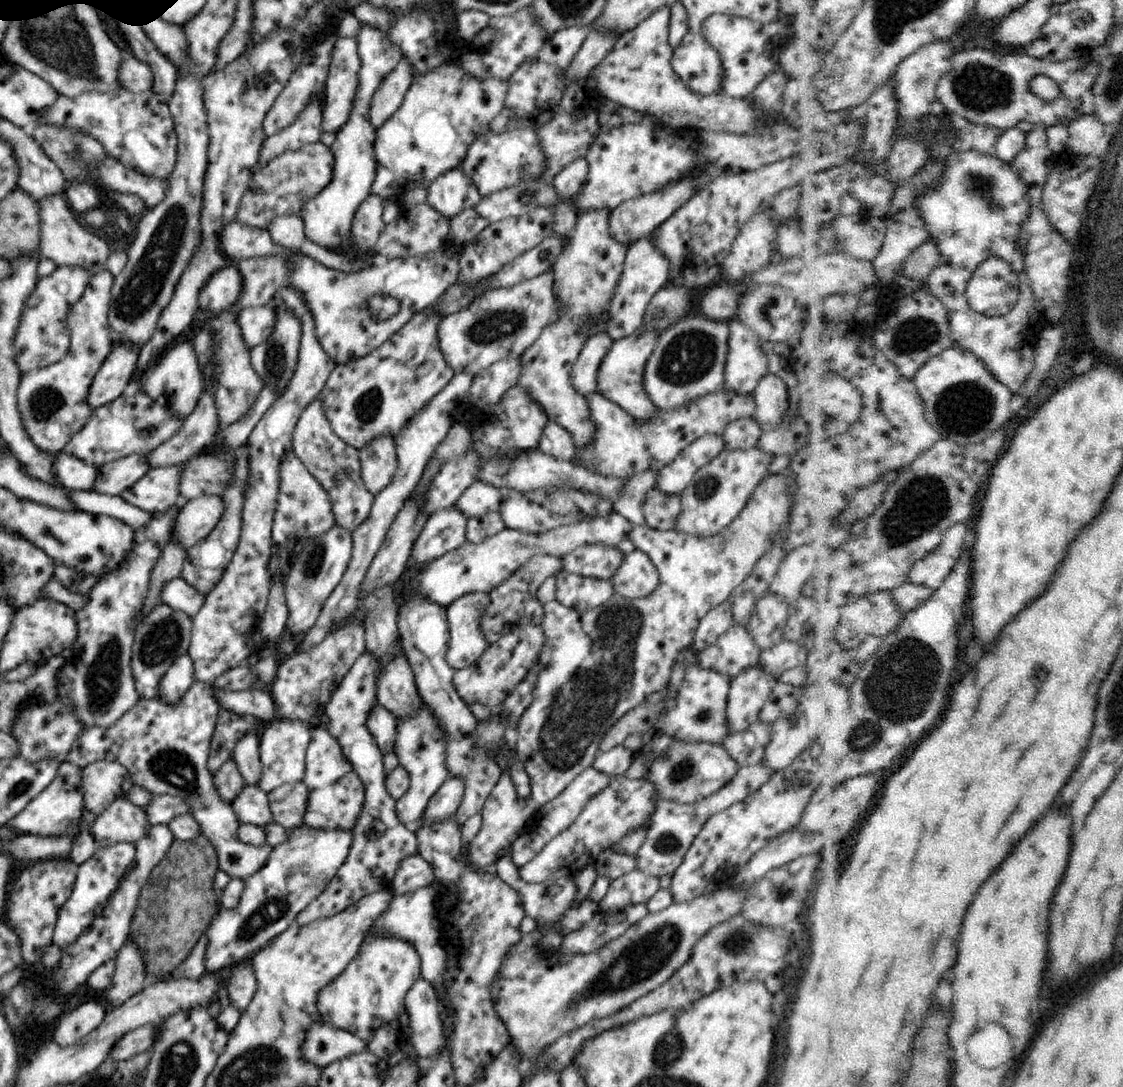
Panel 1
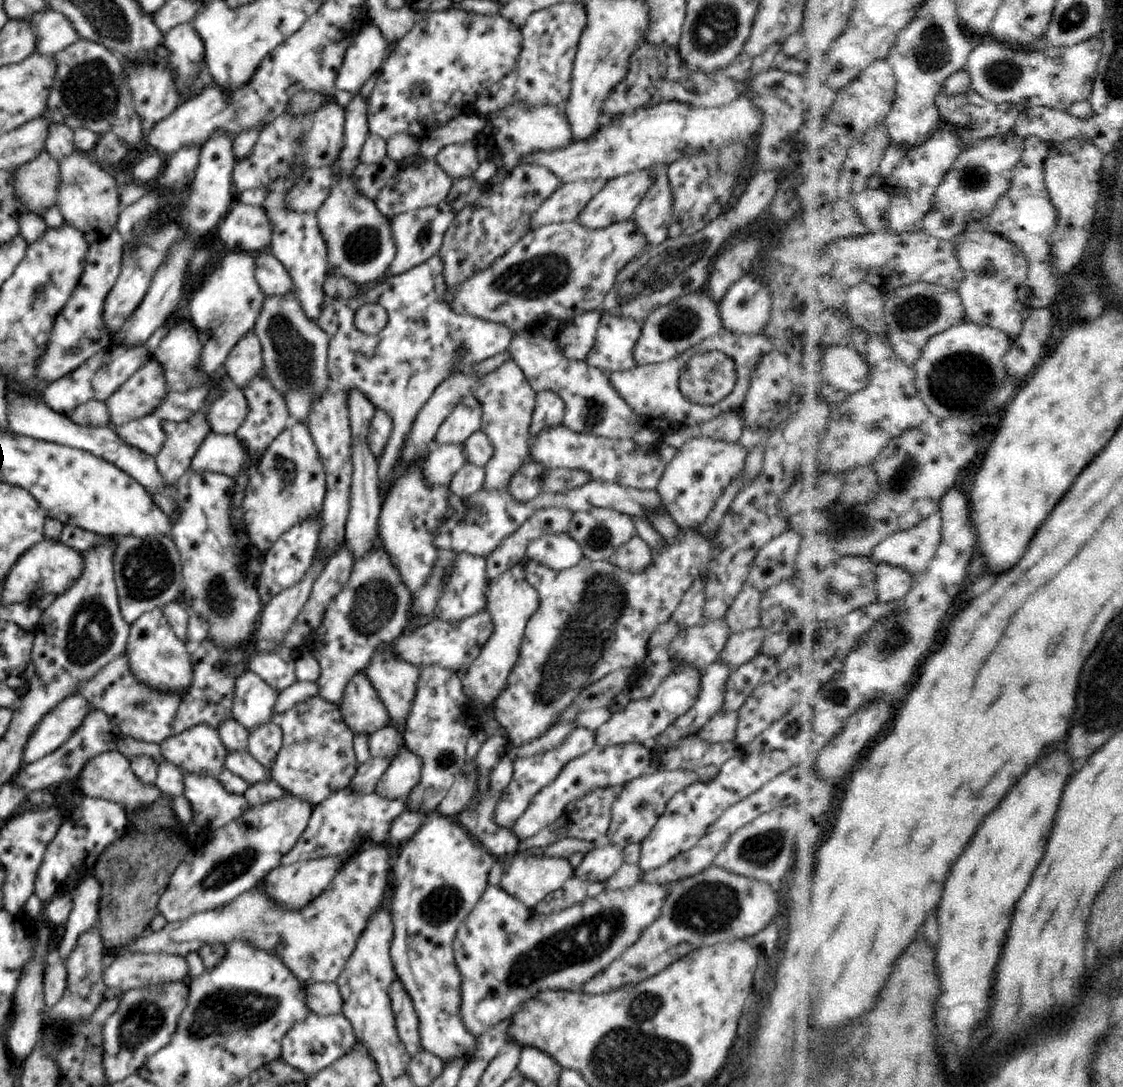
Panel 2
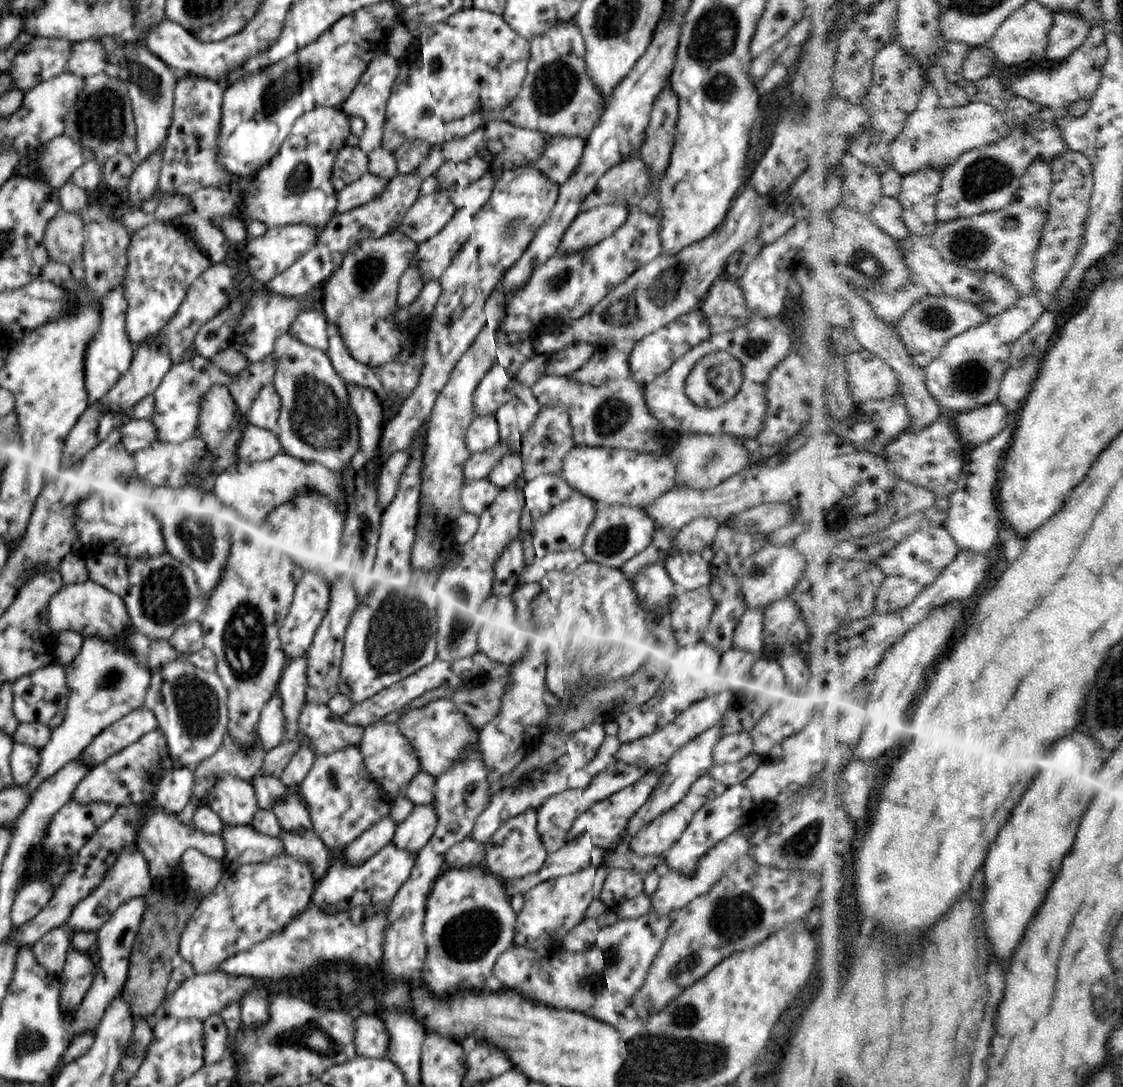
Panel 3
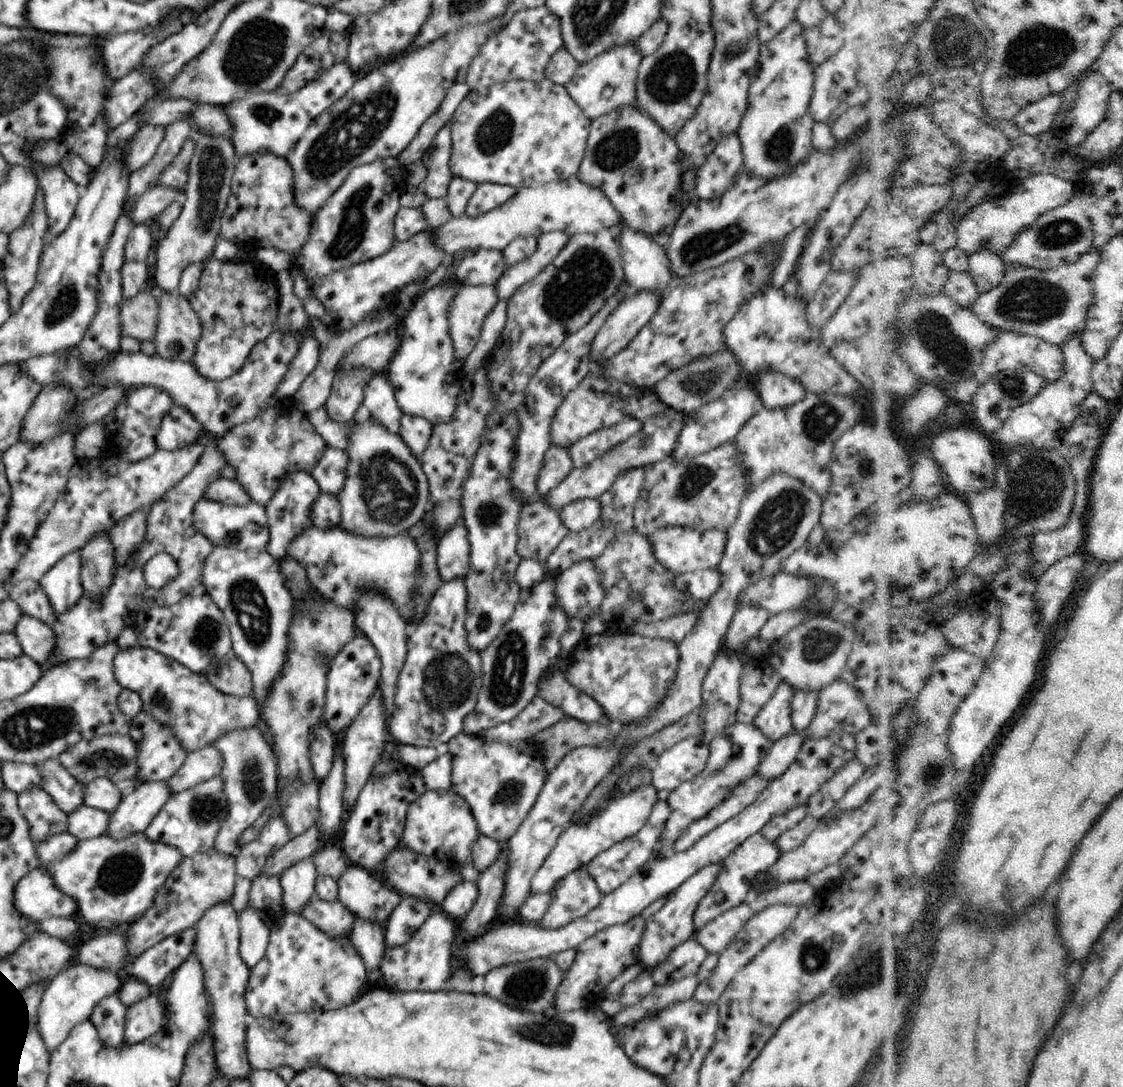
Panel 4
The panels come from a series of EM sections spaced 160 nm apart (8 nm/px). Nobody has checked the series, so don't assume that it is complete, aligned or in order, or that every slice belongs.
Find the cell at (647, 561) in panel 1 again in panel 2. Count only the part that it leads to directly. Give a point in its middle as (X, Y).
(635, 557)

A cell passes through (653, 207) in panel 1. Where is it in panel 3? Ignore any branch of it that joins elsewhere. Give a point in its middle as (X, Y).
(589, 229)

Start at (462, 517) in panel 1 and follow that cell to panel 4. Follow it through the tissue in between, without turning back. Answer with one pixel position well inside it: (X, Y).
(656, 440)

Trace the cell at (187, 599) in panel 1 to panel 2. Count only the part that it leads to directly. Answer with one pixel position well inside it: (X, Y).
(76, 488)

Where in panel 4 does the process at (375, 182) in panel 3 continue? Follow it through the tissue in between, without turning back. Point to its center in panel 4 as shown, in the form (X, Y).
(570, 206)

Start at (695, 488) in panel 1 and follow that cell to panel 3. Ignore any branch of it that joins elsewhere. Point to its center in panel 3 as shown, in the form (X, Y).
(694, 536)

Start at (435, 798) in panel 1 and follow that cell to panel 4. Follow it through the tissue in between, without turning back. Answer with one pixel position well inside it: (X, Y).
(461, 900)

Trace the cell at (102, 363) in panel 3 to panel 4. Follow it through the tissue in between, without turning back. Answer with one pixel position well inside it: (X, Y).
(180, 429)

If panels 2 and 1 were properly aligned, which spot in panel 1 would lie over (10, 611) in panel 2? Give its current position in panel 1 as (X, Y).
(26, 678)

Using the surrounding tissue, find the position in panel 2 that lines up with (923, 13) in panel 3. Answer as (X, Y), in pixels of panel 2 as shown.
(920, 13)

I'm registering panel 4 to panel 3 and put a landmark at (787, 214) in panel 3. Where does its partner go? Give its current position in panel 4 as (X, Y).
(848, 277)

